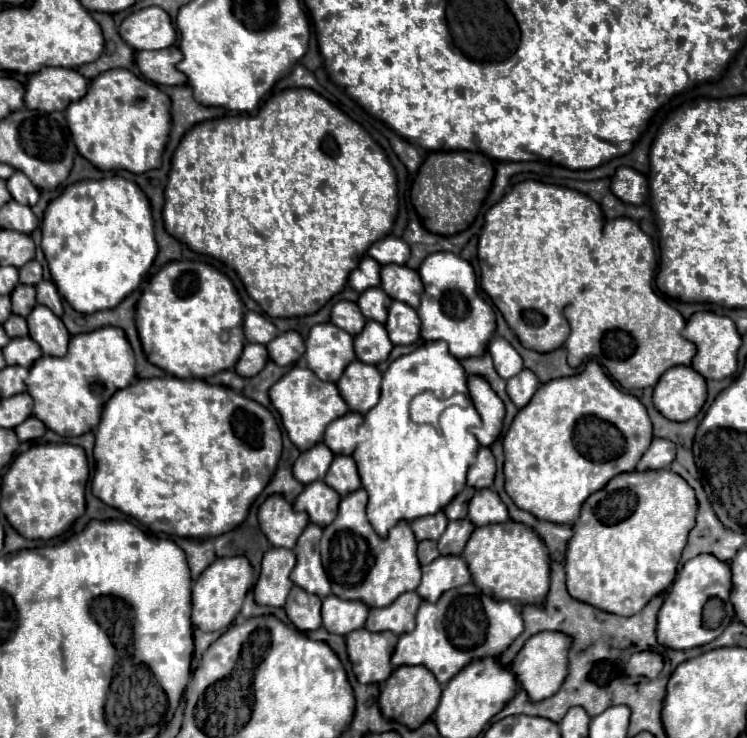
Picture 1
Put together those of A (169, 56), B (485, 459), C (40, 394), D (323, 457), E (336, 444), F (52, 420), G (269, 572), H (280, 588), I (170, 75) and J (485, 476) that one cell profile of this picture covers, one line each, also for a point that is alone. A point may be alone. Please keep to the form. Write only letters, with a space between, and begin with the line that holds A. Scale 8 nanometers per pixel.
A I
B J
C F
D
E
G H

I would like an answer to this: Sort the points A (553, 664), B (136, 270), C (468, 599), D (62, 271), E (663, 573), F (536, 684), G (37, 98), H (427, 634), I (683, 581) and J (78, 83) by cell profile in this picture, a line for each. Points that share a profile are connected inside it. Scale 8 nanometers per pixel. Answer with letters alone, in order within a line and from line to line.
A F
B D
C H
E
G J
I

